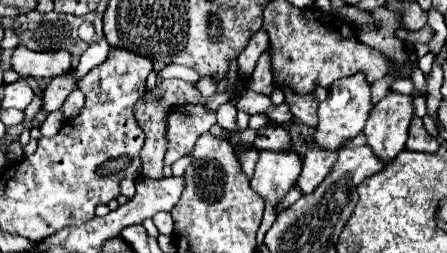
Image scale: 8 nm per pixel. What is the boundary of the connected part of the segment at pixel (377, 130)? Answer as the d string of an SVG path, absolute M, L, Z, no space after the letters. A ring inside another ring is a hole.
M390 92L370 112L364 134L376 156L388 164L406 146L408 124L414 116L412 96Z

